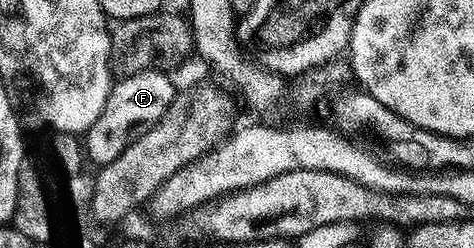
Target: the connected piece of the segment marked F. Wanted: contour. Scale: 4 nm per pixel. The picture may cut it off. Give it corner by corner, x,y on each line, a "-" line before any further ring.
154,69
141,71
137,75
123,75
112,84
109,99
105,99
105,107
101,115
97,115
97,123
89,127
85,134
85,153
88,158
102,167
113,163
126,150
133,138
140,131
156,125
170,104
173,103
177,85
170,81
166,72

